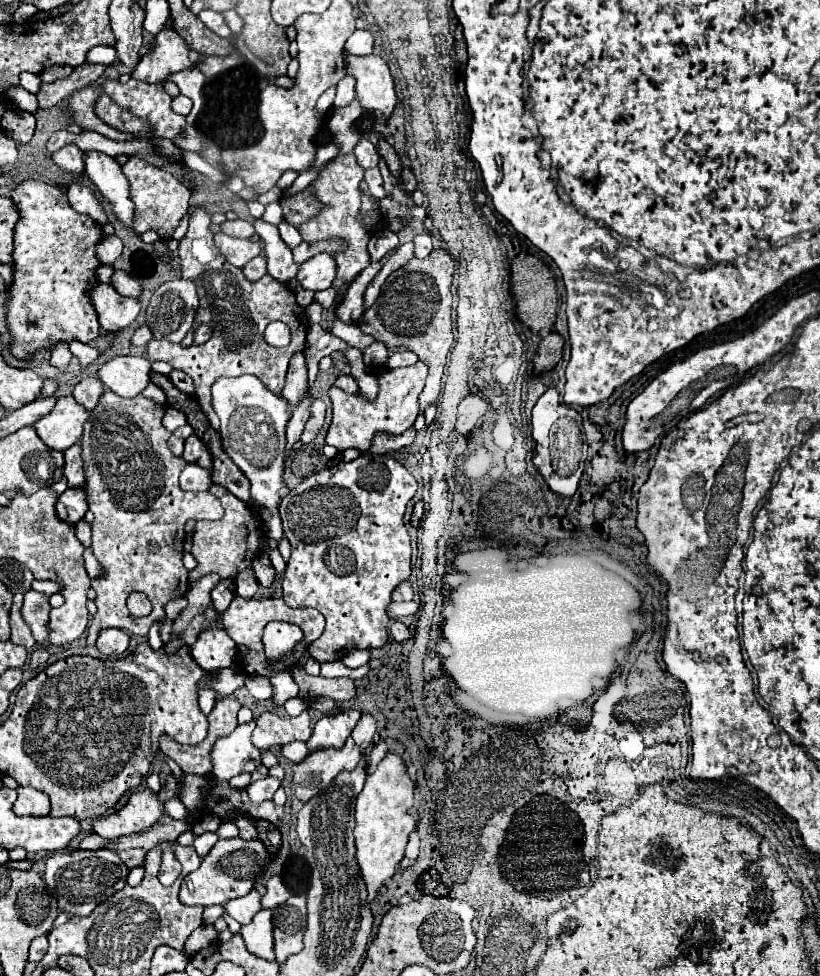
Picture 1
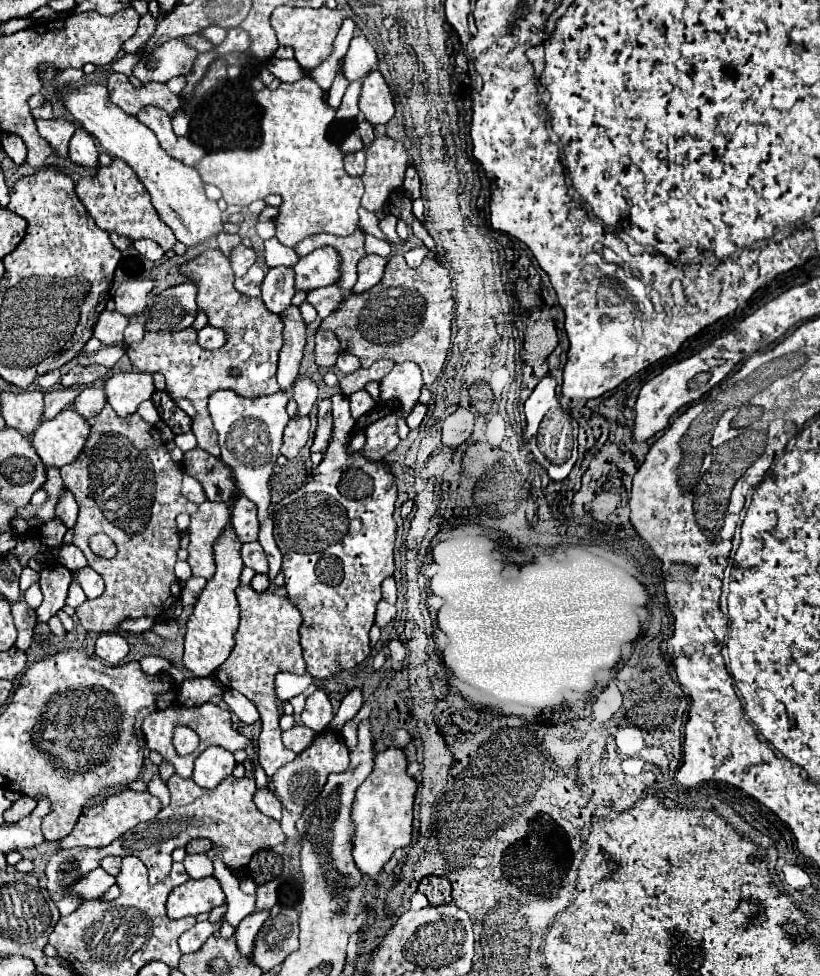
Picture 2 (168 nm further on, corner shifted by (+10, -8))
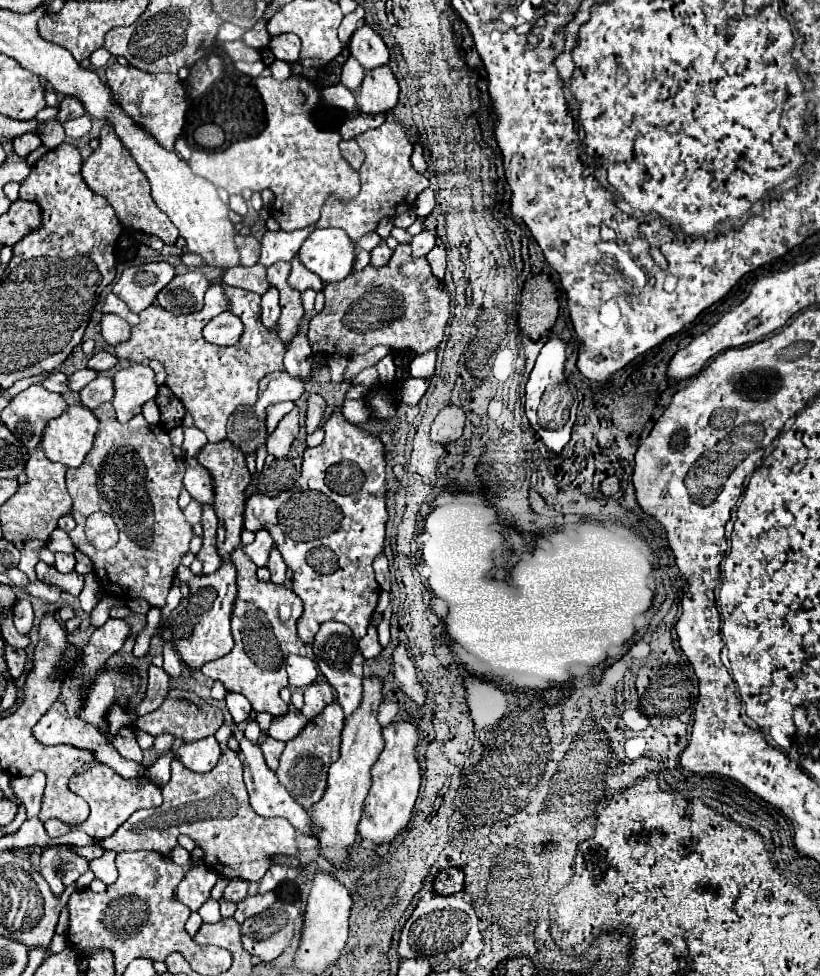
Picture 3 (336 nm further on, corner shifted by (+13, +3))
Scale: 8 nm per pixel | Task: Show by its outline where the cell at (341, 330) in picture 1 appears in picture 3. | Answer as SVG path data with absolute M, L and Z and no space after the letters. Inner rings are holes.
M384 122L380 128L358 134L354 140L366 154L366 160L358 170L360 192L352 200L340 200L336 196L326 198L322 216L316 224L316 228L338 226L338 228L346 230L354 242L358 242L364 234L374 232L382 218L412 210L418 194L430 186L430 180L426 174L420 174L412 168L410 156L412 156L414 144L408 136L408 130L402 124Z

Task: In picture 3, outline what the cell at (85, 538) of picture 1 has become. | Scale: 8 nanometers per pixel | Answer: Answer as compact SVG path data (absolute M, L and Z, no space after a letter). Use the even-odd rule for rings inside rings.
M74 552L74 556L76 556L76 572L78 574L82 574L82 576L86 576L86 574L92 574L94 572L94 568L92 568L92 560L88 558L88 556L84 556L82 552Z

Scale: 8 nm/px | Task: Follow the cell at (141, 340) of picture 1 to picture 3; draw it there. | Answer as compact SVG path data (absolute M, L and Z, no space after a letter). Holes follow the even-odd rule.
M112 292L106 296L106 300L104 300L104 306L102 306L102 314L118 314L120 318L124 318L130 326L134 326L140 318L138 318L138 314L134 314L134 312L130 312L130 308L118 298L118 296L114 296Z

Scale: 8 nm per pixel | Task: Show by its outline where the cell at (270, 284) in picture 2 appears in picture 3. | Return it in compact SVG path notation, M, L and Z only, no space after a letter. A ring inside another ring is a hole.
M270 288L264 296L262 296L262 324L268 328L268 330L274 330L276 332L276 324L278 324L278 318L280 318L280 306L278 306L278 300L276 300L276 288Z

